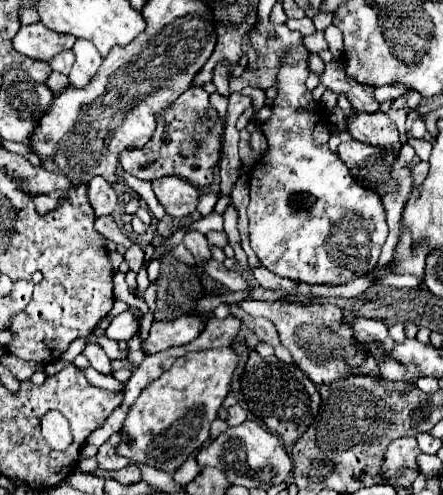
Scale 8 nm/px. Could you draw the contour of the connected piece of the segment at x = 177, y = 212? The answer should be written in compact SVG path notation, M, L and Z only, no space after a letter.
M168 176L152 182L154 194L166 212L174 218L184 218L196 210L198 190L188 184L188 180L178 176Z

